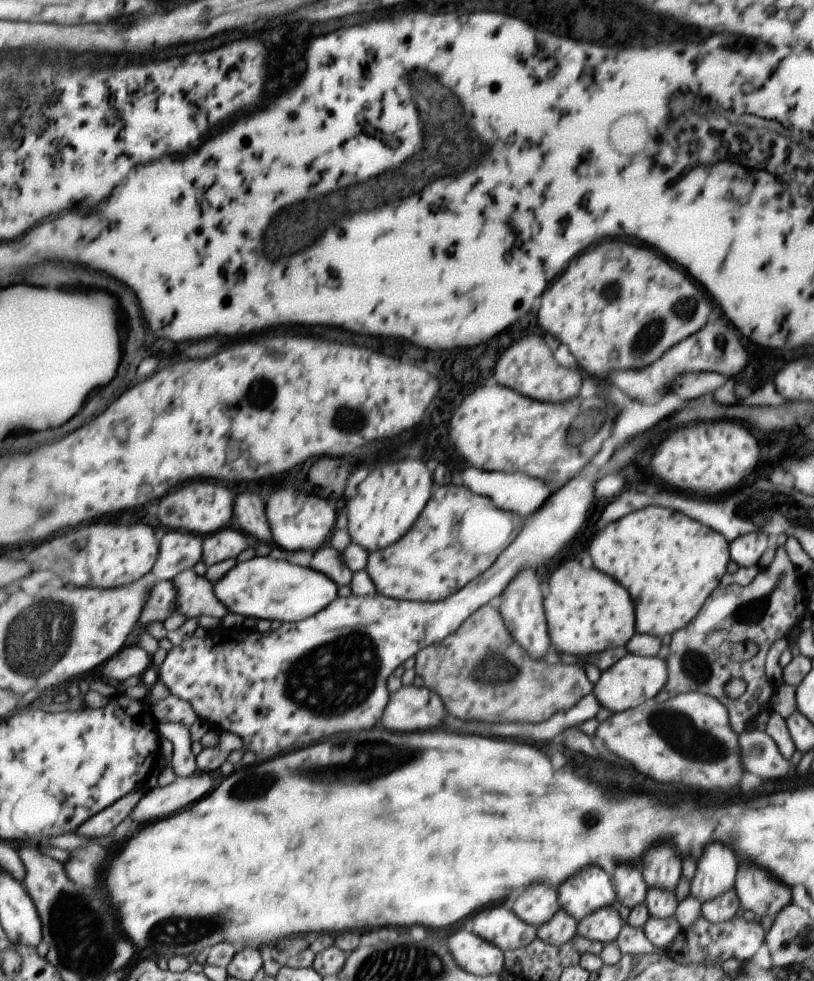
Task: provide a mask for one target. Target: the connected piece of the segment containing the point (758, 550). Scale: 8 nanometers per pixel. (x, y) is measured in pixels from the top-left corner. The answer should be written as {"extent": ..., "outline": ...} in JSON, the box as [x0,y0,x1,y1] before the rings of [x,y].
{"extent":[730,530,772,567],"outline":[[[764,530],[754,531],[731,541],[730,558],[737,567],[750,567],[757,564],[772,539]]]}

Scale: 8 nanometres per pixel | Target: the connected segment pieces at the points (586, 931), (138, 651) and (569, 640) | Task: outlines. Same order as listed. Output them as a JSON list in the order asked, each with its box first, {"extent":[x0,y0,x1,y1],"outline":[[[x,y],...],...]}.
[{"extent":[576,906,622,945],"outline":[[[617,906],[603,908],[593,915],[577,922],[576,934],[589,940],[596,941],[601,945],[607,945],[619,936],[622,931],[622,921],[617,912]]]},{"extent":[101,645,152,682],"outline":[[[138,645],[126,647],[114,658],[111,658],[103,668],[101,678],[107,681],[121,682],[133,676],[140,677],[152,666],[151,656]]]},{"extent":[543,560,633,657],"outline":[[[569,560],[561,564],[549,578],[549,592],[543,598],[547,632],[551,632],[551,648],[561,654],[587,657],[625,645],[633,636],[633,604],[629,594],[607,574],[595,568],[581,568]]]}]

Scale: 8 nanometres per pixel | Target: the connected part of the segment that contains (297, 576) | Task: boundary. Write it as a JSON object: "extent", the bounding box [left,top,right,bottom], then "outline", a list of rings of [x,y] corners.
{"extent":[215,558,339,623],"outline":[[[253,558],[215,582],[215,593],[231,613],[244,618],[266,619],[283,623],[300,622],[328,608],[339,598],[339,586],[325,573],[310,567],[303,568],[285,560]]]}

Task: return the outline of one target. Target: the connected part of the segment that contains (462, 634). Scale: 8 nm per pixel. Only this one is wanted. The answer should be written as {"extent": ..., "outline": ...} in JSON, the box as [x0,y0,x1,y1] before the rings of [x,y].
{"extent":[414,605,593,723],"outline":[[[484,605],[471,614],[458,630],[459,632],[448,635],[441,643],[431,644],[414,656],[415,675],[423,679],[427,689],[437,690],[443,678],[453,678],[457,682],[471,680],[475,682],[475,686],[485,686],[485,698],[497,698],[497,694],[505,694],[501,696],[503,700],[499,702],[501,706],[513,707],[519,704],[519,712],[523,708],[519,722],[531,723],[541,723],[558,711],[570,710],[581,698],[593,692],[593,684],[587,680],[581,666],[563,663],[549,665],[545,661],[530,660],[507,633],[498,610],[494,610],[489,605]]]}

